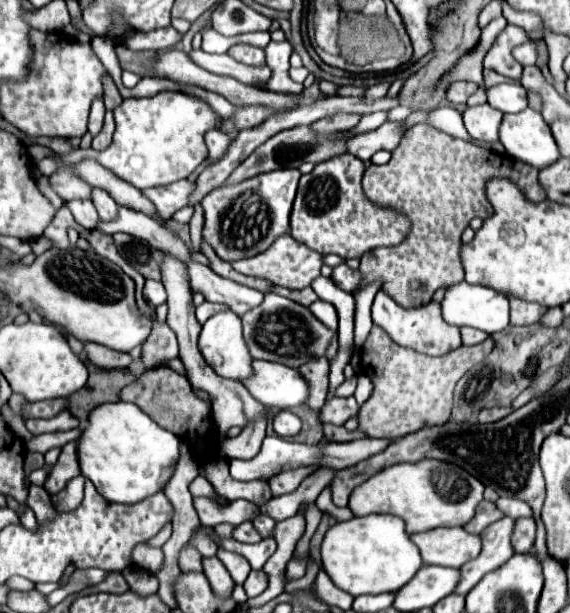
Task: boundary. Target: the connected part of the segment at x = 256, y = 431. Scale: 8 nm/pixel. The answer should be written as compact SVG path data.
M257 420L241 430L241 434L233 440L225 440L219 444L219 454L225 458L253 458L259 454L261 442L265 438L265 420Z

